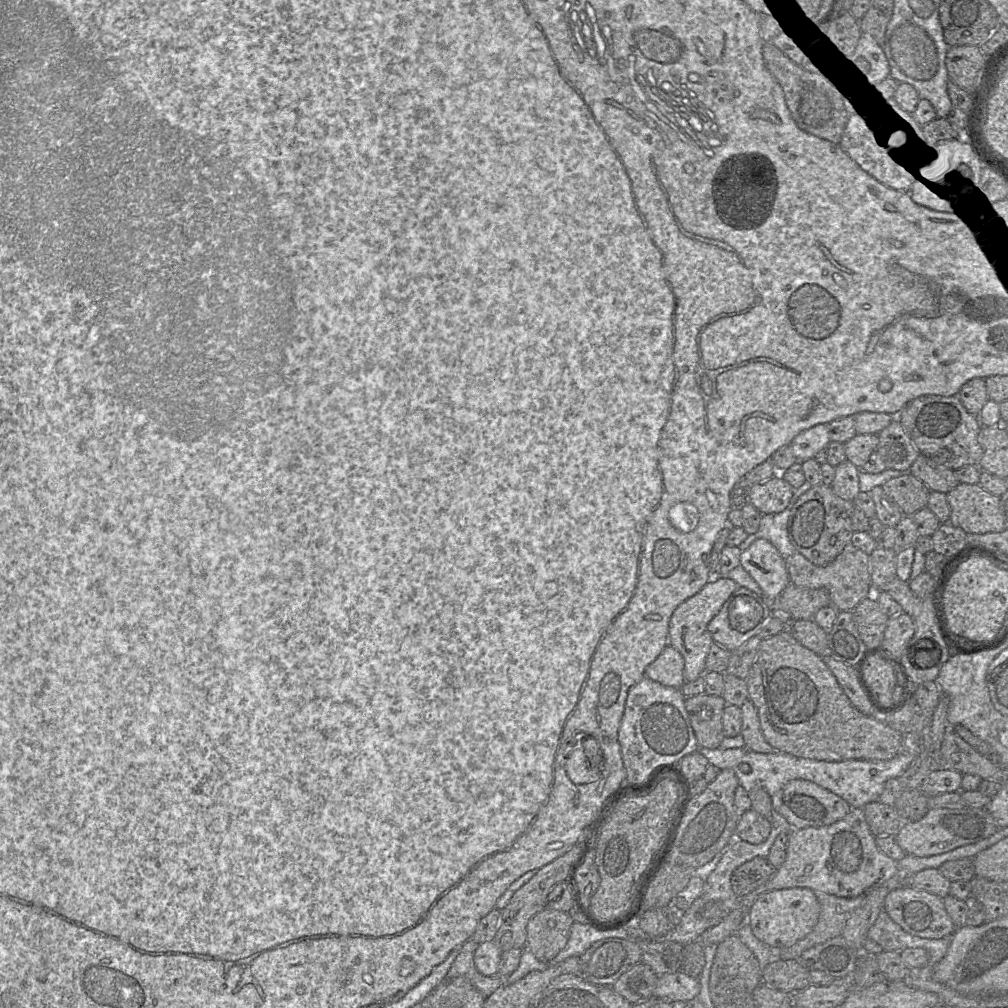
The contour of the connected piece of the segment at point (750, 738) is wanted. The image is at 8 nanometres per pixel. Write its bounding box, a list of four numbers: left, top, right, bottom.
[740,700,785,753]

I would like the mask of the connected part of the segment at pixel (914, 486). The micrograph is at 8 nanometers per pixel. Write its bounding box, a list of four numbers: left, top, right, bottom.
[882,473,931,516]

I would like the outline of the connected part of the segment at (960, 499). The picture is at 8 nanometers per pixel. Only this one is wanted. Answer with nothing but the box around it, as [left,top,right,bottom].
[947,483,1005,535]

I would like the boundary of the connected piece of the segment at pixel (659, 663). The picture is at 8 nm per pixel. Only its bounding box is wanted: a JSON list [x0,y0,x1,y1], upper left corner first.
[645,645,685,689]

